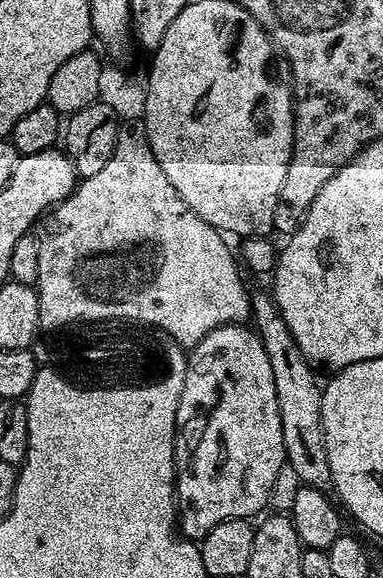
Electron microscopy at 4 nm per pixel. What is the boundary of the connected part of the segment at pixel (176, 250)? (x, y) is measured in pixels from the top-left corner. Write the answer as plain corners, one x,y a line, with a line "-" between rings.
120,123
113,158
109,158
109,162
105,162
105,167
97,170
97,174
80,179
76,183
75,191
69,193
61,203
56,204
42,217
37,228
37,235
41,242
41,266
37,285
40,329
59,328
58,330
63,330
72,324
78,324
81,320
92,320
93,318
109,318
114,322
120,322
120,320
129,322
133,318
141,318
144,326
152,324
153,327
160,328
166,339
176,340
180,348
190,350
195,347
197,342
201,342
201,338
205,338
205,334
226,324
243,324
250,317
251,296
249,291
247,292
246,286
243,285
244,273
237,263
236,253
234,256
230,246
223,241
226,240
224,233
209,226
209,222
201,219
185,202
185,198
181,198
181,194
177,194
177,190
173,190
173,185
169,182
169,178
165,178
160,164
157,163
157,158
153,158
153,150
149,146
149,138
142,123

